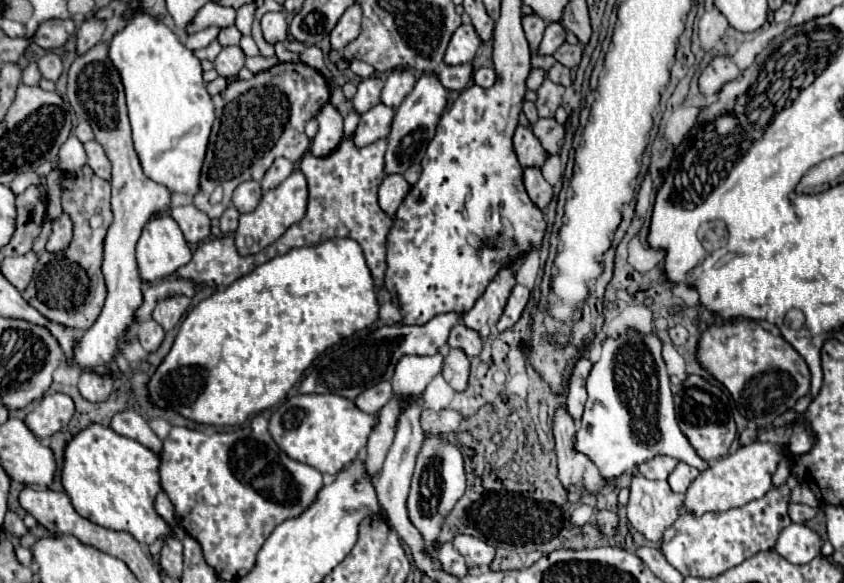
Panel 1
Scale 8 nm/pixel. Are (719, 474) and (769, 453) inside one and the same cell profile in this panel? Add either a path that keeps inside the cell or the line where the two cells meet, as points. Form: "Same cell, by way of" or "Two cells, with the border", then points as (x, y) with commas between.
Same cell, by way of (740, 455)

